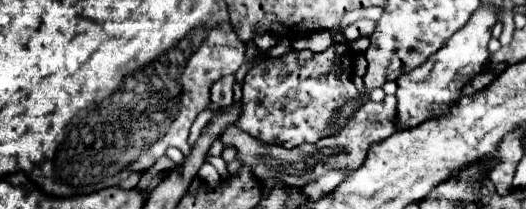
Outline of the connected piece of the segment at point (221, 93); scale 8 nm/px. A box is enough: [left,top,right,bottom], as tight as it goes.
[212,75,234,108]

